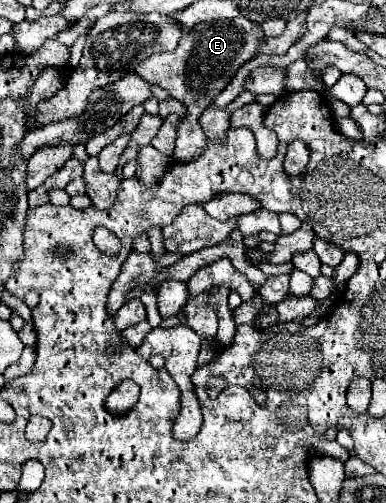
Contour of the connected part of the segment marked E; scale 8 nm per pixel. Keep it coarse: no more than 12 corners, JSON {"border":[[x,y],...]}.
{"border":[[284,20],[202,22],[136,74],[184,100],[174,158],[204,146],[200,114]]}

